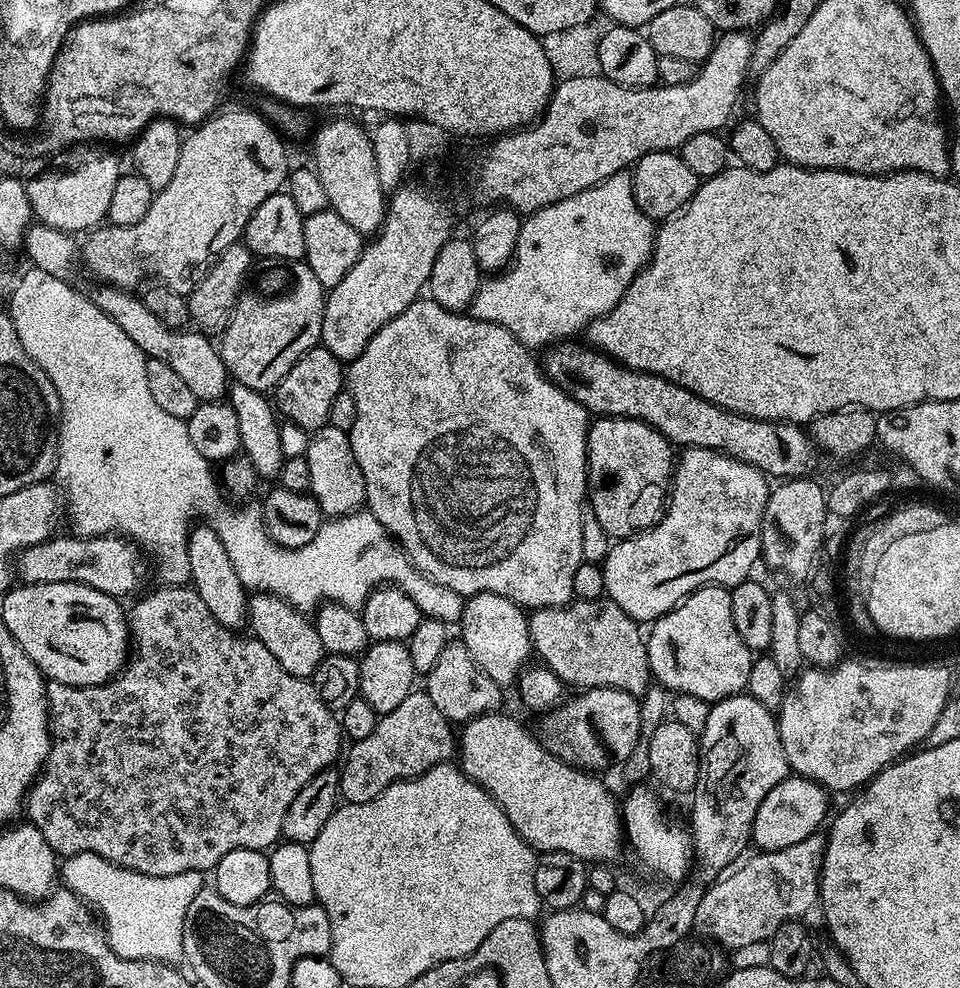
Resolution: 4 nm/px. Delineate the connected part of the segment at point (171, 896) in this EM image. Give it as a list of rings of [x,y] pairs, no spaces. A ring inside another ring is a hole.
[[[83,852],[77,856],[67,857],[59,865],[58,876],[63,887],[85,904],[100,907],[104,915],[103,927],[106,929],[108,945],[127,960],[159,960],[161,964],[175,965],[184,954],[182,946],[182,930],[186,922],[186,910],[190,910],[190,902],[194,902],[194,894],[198,894],[206,886],[206,876],[202,872],[187,872],[186,874],[170,874],[169,876],[151,876],[138,874],[129,868],[119,868],[109,860],[103,860],[98,854]]]

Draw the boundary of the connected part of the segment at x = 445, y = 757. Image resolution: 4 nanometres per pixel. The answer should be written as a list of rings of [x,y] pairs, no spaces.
[[[413,690],[406,698],[402,698],[402,703],[399,706],[394,706],[394,710],[383,713],[377,719],[374,731],[368,737],[351,741],[350,747],[352,749],[349,752],[347,749],[338,768],[340,796],[349,804],[361,804],[370,802],[370,798],[374,798],[382,790],[386,790],[386,786],[390,786],[396,780],[421,776],[434,766],[449,763],[457,755],[458,736],[454,731],[452,721],[444,717],[442,710],[438,710],[438,706],[434,706],[434,702],[430,702],[427,691]]]

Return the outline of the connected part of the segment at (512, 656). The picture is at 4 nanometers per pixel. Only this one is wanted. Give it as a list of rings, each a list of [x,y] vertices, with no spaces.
[[[485,592],[467,597],[460,615],[458,631],[459,639],[463,640],[466,650],[470,650],[470,658],[474,658],[476,665],[501,686],[515,685],[520,673],[531,661],[528,659],[533,659],[528,616],[525,609],[510,602],[510,598]]]

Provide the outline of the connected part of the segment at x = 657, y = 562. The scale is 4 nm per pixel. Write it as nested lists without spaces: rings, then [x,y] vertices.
[[[684,448],[679,453],[672,470],[672,482],[666,501],[666,507],[663,516],[660,517],[654,527],[646,529],[644,532],[638,532],[634,536],[620,538],[613,543],[612,549],[608,551],[608,557],[604,559],[602,565],[606,586],[604,587],[607,599],[613,600],[630,618],[638,622],[651,622],[664,616],[670,609],[675,608],[684,597],[695,592],[697,588],[704,587],[705,584],[718,584],[721,586],[735,586],[742,581],[749,579],[753,575],[752,567],[755,566],[756,560],[761,559],[760,555],[760,527],[762,526],[762,514],[766,510],[766,502],[770,491],[769,477],[763,472],[758,471],[754,466],[750,466],[741,460],[735,460],[733,456],[728,456],[724,452],[715,452],[709,448]]]

